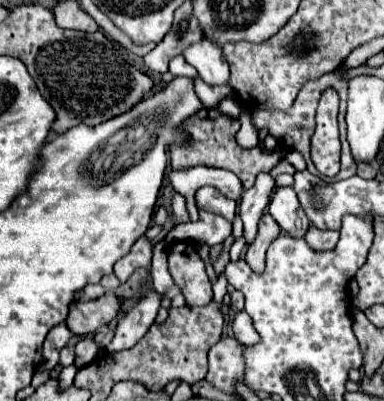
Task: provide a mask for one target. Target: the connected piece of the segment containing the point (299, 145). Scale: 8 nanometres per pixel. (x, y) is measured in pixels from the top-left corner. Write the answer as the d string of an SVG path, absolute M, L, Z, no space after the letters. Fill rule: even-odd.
M337 69L337 71L333 71L333 73L327 73L327 75L319 77L317 81L305 83L305 85L303 85L303 89L301 89L301 91L299 91L299 95L297 95L297 99L295 99L293 107L291 107L291 109L287 109L287 111L257 111L257 113L253 113L253 115L251 115L251 121L253 121L253 125L257 127L257 131L267 129L267 133L269 133L269 135L273 135L273 137L277 139L277 143L279 143L279 147L281 147L281 149L285 149L285 151L299 151L299 153L305 157L305 161L307 161L307 169L309 169L309 171L314 175L321 177L321 179L326 183L333 183L335 181L347 179L347 177L353 177L353 175L357 173L357 163L353 161L353 157L351 157L351 153L349 153L349 143L347 142L345 116L347 108L347 83L349 83L349 79L345 79L345 77L343 77L343 73L345 73L345 69ZM323 87L335 87L335 89L339 91L339 97L341 97L341 105L339 105L341 169L339 169L339 173L337 173L335 177L325 177L324 175L321 175L321 173L319 173L315 168L314 164L311 163L310 156L310 138L313 134L313 129L315 129L315 109L317 109L317 103L319 103L319 97L321 97Z

